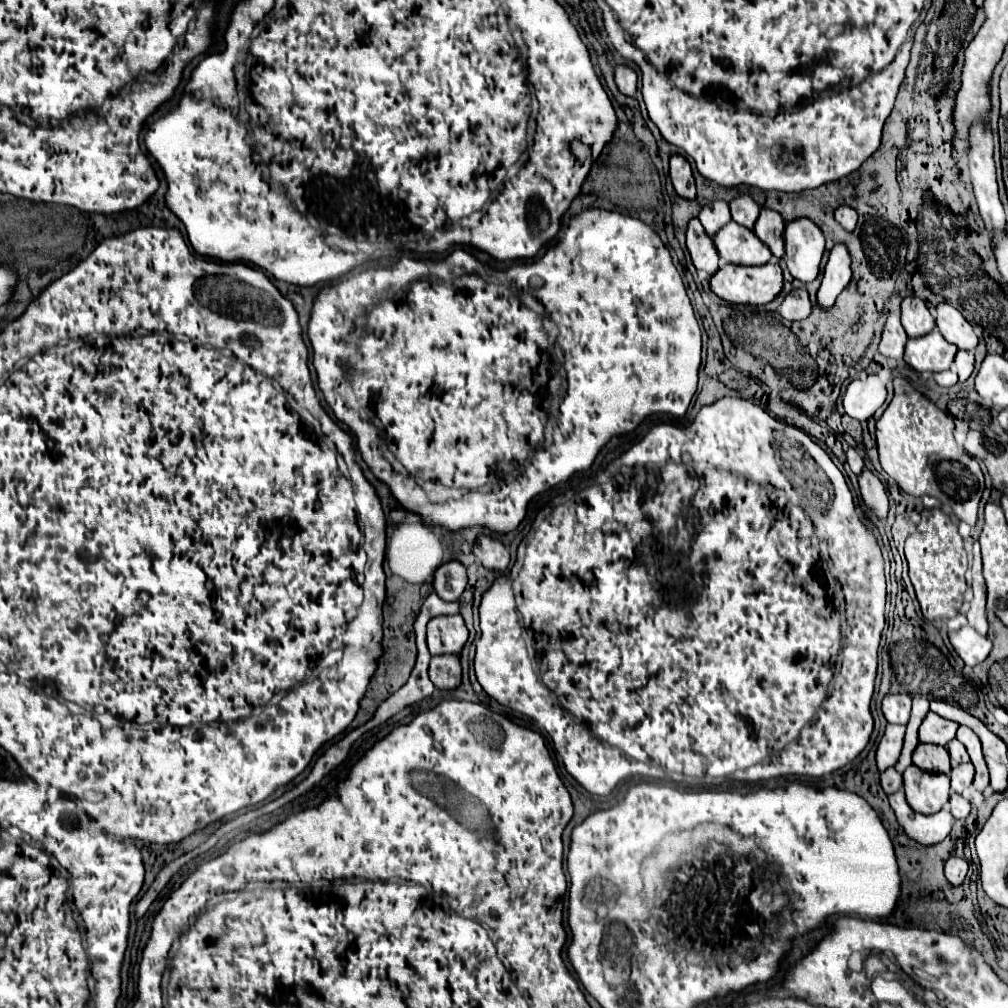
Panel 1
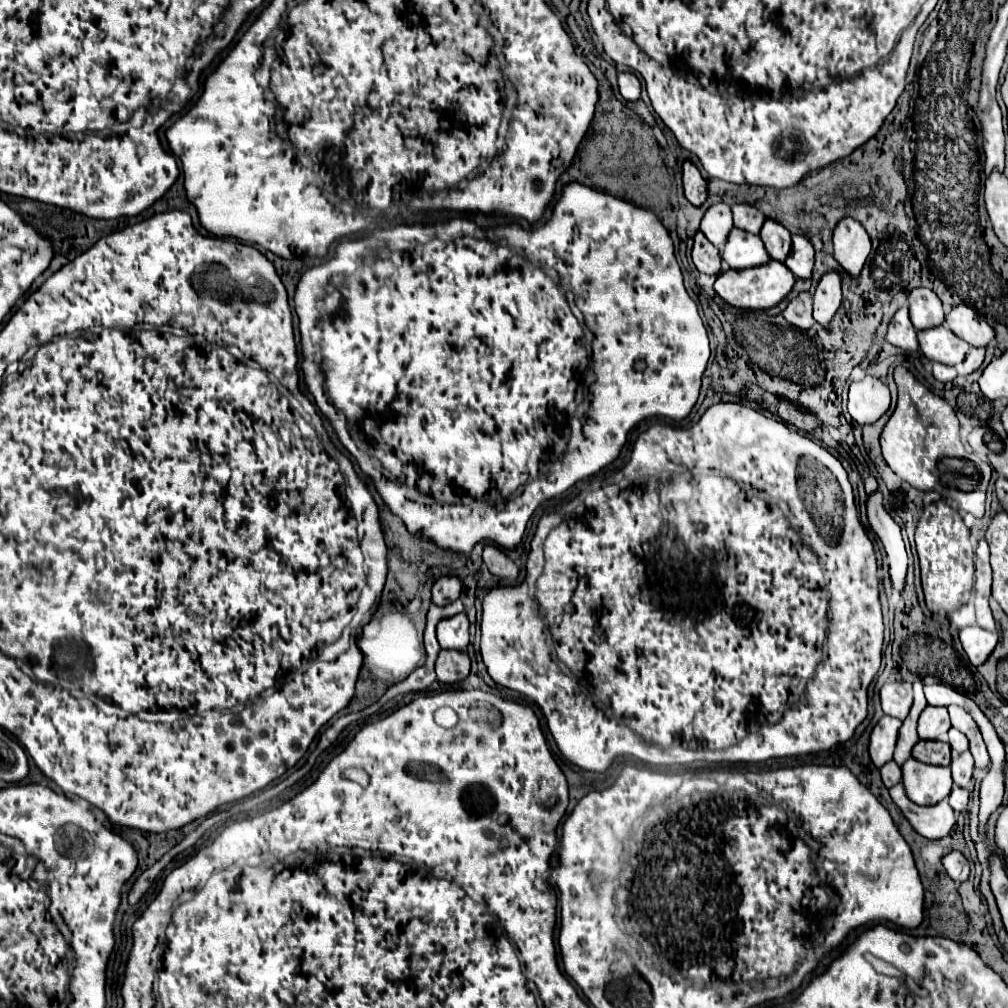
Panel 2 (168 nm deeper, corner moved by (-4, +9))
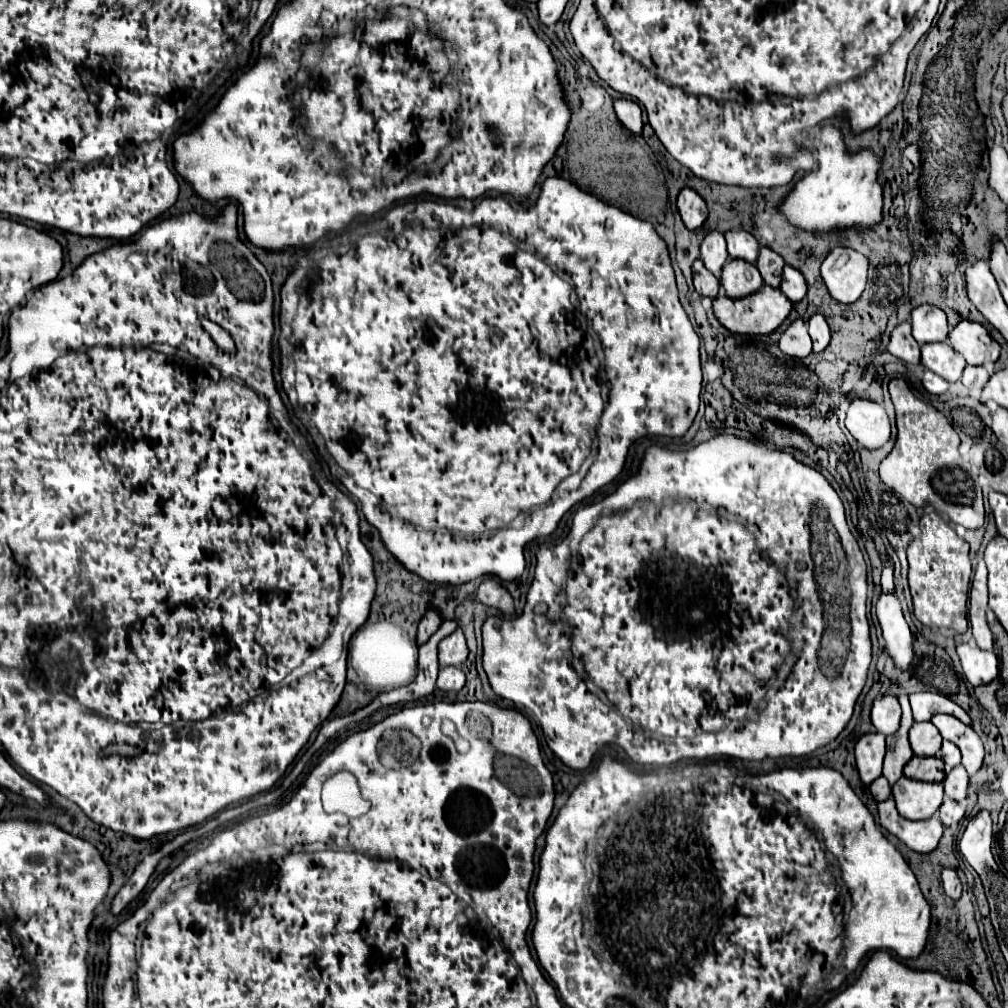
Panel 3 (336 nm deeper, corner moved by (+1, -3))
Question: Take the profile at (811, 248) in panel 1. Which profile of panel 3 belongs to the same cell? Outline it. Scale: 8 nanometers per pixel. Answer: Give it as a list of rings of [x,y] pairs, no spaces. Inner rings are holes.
[[[785,265],[783,269],[783,281],[781,281],[781,291],[787,295],[789,301],[797,303],[805,297],[807,293],[807,285],[805,285],[805,279],[803,275],[795,269],[795,267],[789,267]]]

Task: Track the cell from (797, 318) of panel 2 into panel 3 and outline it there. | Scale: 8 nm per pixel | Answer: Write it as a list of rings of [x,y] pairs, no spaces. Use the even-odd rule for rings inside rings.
[[[797,317],[781,335],[779,347],[785,355],[803,359],[811,353],[811,337],[807,333],[807,325],[801,317]]]

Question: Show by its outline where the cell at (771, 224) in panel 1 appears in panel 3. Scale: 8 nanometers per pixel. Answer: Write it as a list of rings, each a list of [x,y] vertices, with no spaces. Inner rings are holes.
[[[761,247],[759,249],[759,259],[757,259],[757,269],[763,275],[763,281],[771,287],[779,287],[781,275],[783,275],[783,265],[785,261],[781,255],[771,251],[771,247]]]

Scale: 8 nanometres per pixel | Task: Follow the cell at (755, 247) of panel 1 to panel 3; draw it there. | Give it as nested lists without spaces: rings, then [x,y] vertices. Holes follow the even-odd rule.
[[[731,259],[723,265],[721,285],[727,297],[739,299],[763,287],[763,277],[759,275],[759,269],[755,263],[749,263],[743,259]]]

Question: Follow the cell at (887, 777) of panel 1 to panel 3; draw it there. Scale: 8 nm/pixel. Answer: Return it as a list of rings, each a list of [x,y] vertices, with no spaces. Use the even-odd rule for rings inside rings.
[[[879,777],[871,783],[871,793],[875,797],[875,801],[885,801],[891,797],[891,785],[885,777]]]

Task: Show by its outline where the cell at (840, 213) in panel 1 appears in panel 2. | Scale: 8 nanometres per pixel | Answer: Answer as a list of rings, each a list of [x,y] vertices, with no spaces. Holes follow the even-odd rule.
[[[842,219],[834,229],[834,259],[840,263],[840,267],[850,275],[858,277],[868,255],[870,255],[870,237],[866,229],[854,221],[854,219]]]

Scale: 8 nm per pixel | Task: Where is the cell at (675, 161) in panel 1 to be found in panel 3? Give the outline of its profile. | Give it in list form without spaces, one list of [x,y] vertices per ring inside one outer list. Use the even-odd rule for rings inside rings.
[[[689,187],[681,189],[679,199],[677,199],[677,209],[681,213],[683,223],[691,231],[701,227],[705,223],[705,219],[707,219],[707,205],[705,205],[705,201],[697,195],[697,191],[691,191]]]

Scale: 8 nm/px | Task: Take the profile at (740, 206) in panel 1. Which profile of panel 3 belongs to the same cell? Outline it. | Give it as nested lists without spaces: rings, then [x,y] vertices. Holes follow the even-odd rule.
[[[743,229],[727,231],[725,239],[727,239],[727,251],[731,259],[747,259],[751,263],[757,261],[759,243],[749,231],[743,231]]]

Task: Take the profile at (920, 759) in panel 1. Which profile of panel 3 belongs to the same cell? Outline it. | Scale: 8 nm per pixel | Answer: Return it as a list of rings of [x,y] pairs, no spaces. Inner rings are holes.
[[[913,757],[905,765],[905,775],[917,781],[943,781],[945,771],[943,771],[943,759],[939,757]]]

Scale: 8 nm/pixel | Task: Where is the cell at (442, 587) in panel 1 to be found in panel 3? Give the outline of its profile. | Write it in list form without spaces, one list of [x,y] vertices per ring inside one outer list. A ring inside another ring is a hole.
[[[427,609],[427,613],[425,613],[425,617],[421,619],[421,623],[419,623],[419,631],[417,631],[417,645],[421,645],[421,643],[425,643],[427,639],[429,639],[429,635],[431,633],[435,633],[437,629],[439,629],[439,625],[441,625],[441,615],[439,615],[439,611],[437,609]]]

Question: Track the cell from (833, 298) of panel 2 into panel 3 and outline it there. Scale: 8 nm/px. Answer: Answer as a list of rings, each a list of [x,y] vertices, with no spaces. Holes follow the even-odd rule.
[[[813,313],[811,319],[807,321],[809,325],[809,335],[813,339],[813,353],[823,351],[829,345],[829,323],[823,313]]]

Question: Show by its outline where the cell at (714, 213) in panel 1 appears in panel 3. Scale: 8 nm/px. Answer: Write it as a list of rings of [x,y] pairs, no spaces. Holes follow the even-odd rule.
[[[711,229],[703,243],[701,243],[701,259],[705,263],[705,267],[713,273],[713,275],[719,275],[721,273],[721,267],[725,265],[725,261],[729,259],[727,255],[727,249],[725,249],[725,237],[723,233]]]

